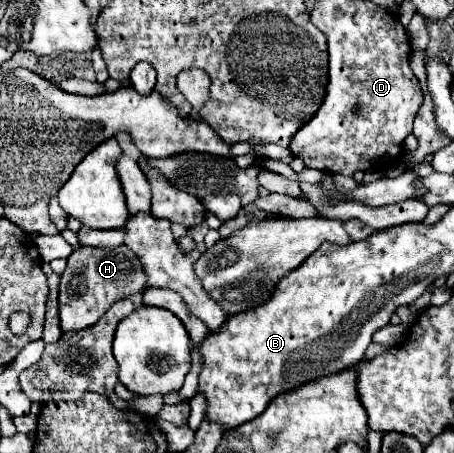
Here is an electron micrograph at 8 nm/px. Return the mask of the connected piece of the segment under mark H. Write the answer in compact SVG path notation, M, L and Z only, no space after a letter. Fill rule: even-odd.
M125 245L115 249L81 247L73 251L67 259L67 269L59 283L59 327L63 333L79 331L95 325L101 315L119 299L129 297L145 287L145 273L131 249Z

